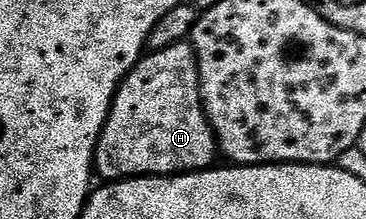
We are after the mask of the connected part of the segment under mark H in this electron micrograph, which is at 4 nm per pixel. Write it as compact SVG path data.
M191 43L175 44L166 50L149 51L120 84L112 109L96 147L94 172L101 181L132 180L135 176L179 176L211 169L218 160L216 136L204 113L200 96L200 67Z

